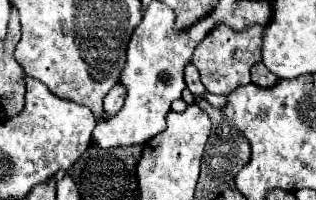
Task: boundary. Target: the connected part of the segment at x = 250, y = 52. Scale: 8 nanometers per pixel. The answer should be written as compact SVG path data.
M254 25L250 29L244 29L240 33L234 33L232 29L218 27L198 49L194 51L192 65L198 69L200 78L206 90L213 94L226 96L234 91L234 87L246 85L250 81L250 67L262 59L260 45L262 45L262 29L260 25Z

